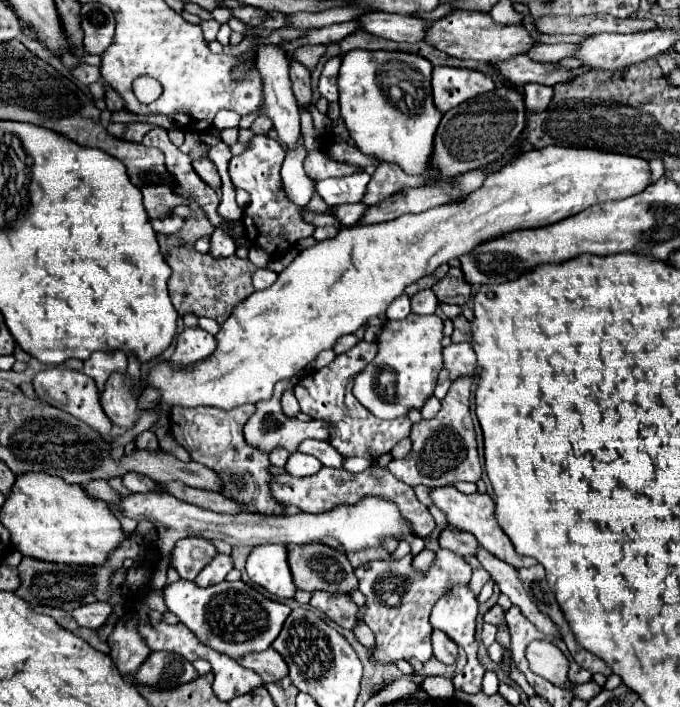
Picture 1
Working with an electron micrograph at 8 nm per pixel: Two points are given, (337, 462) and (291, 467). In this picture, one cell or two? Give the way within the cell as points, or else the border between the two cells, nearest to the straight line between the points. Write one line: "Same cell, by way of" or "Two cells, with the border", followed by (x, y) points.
Two cells, with the border (298, 451), (315, 456), (323, 464), (323, 467)

